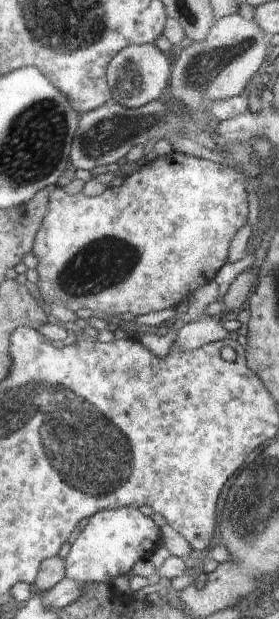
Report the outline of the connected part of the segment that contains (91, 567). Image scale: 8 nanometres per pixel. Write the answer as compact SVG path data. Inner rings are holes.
M138 507L104 509L85 521L78 538L71 544L65 559L65 576L84 584L111 584L116 576L130 574L138 560L149 559L160 545L160 528Z

